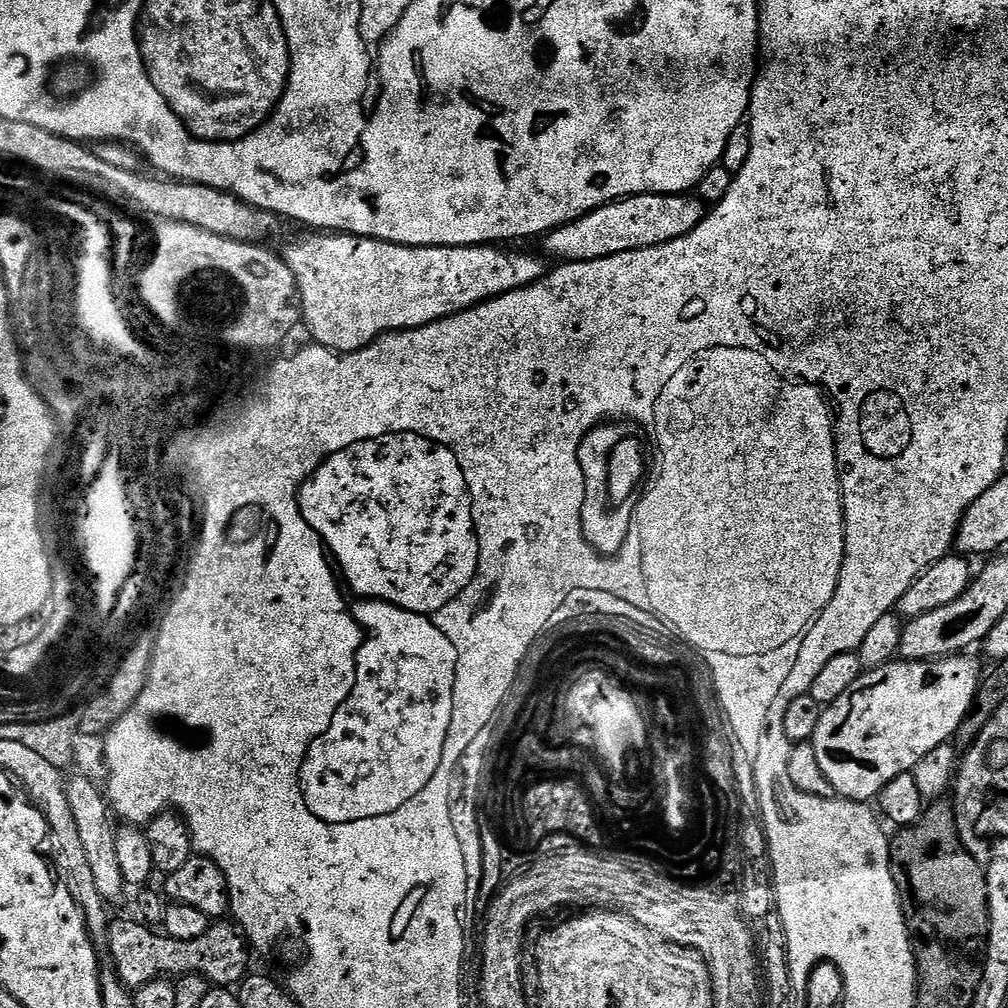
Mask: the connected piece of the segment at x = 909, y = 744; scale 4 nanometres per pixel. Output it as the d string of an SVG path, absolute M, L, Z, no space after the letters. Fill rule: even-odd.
M957 654L944 656L940 660L897 658L881 668L869 668L856 679L850 690L846 690L846 694L842 694L842 698L821 711L818 730L814 730L810 743L837 797L861 802L875 801L890 778L912 772L924 756L955 737L962 718L966 718L972 709L982 679L982 668L980 672L979 666L970 657L968 654Z

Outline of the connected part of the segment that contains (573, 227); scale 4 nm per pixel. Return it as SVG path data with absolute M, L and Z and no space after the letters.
M647 192L645 196L625 196L613 204L604 204L587 212L569 224L547 233L543 237L544 248L560 262L581 260L601 260L607 256L617 256L623 252L633 252L643 248L662 246L690 234L704 221L706 205L692 194L663 196L657 192Z

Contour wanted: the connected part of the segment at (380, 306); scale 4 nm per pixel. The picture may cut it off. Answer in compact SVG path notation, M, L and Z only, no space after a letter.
M320 230L308 235L312 236L294 241L282 252L282 259L296 279L302 320L305 325L308 323L316 339L313 341L337 354L367 348L373 340L379 340L389 332L421 328L468 308L477 308L487 300L537 284L546 275L546 267L538 257L528 252L507 252L504 246L411 248L351 234L325 234Z

